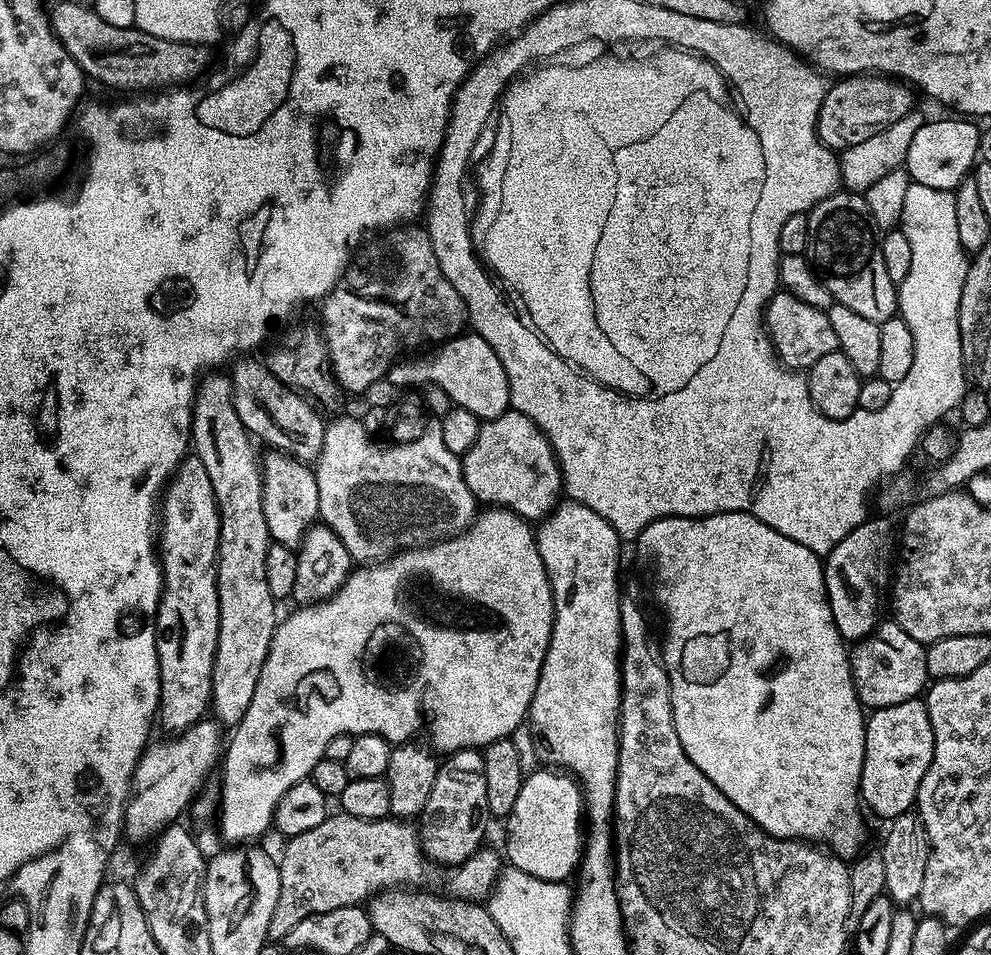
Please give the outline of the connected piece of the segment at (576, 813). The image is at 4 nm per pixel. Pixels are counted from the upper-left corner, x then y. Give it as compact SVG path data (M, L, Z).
M537 770L525 775L522 790L518 790L518 802L514 802L514 810L506 817L508 837L503 851L511 867L526 870L526 874L534 874L534 878L564 882L580 866L584 794L569 773L544 771L548 772Z

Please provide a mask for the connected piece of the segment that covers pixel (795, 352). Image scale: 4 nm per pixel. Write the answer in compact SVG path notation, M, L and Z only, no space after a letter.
M776 290L772 297L767 297L763 313L776 355L789 370L810 369L818 358L838 349L838 338L834 338L834 330L830 330L830 318L825 309L806 306L806 302L798 302L789 292Z

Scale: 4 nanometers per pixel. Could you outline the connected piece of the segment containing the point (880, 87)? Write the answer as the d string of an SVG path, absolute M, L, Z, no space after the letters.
M861 74L837 79L835 83L824 95L816 123L816 133L826 148L843 150L856 146L913 111L913 89L902 80L879 74Z

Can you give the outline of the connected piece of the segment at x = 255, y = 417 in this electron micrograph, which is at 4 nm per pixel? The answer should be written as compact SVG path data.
M252 358L237 359L231 365L233 368L230 368L234 410L238 410L238 418L242 418L242 426L261 445L268 444L264 446L278 452L285 452L296 460L314 462L320 457L322 450L325 417L320 417L300 392L280 382L267 369L264 362L259 359L258 361L248 359Z

